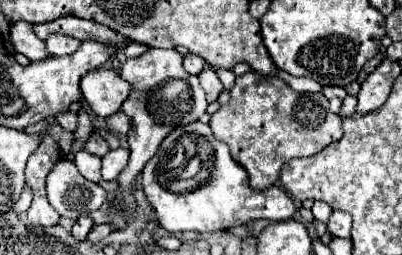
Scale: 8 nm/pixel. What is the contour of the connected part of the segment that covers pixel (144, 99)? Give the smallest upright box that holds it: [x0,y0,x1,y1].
[108,48,206,230]

